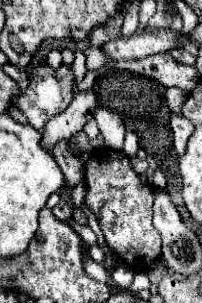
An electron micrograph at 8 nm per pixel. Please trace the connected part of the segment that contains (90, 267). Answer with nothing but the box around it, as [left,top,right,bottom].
[85,261,109,285]

